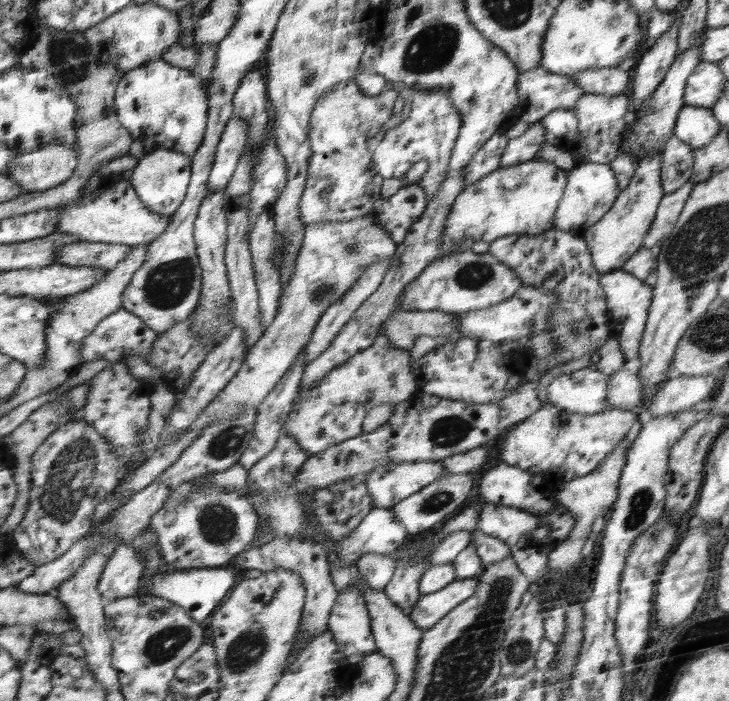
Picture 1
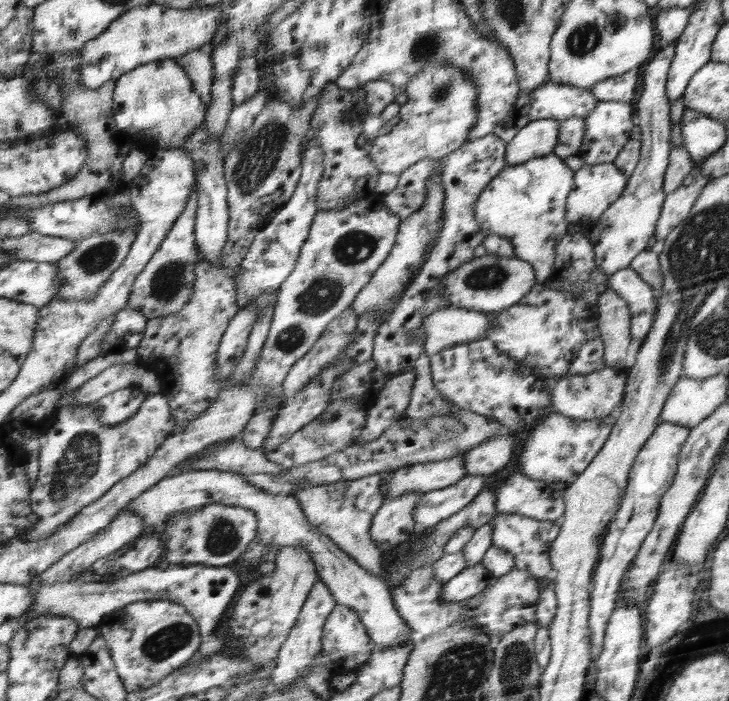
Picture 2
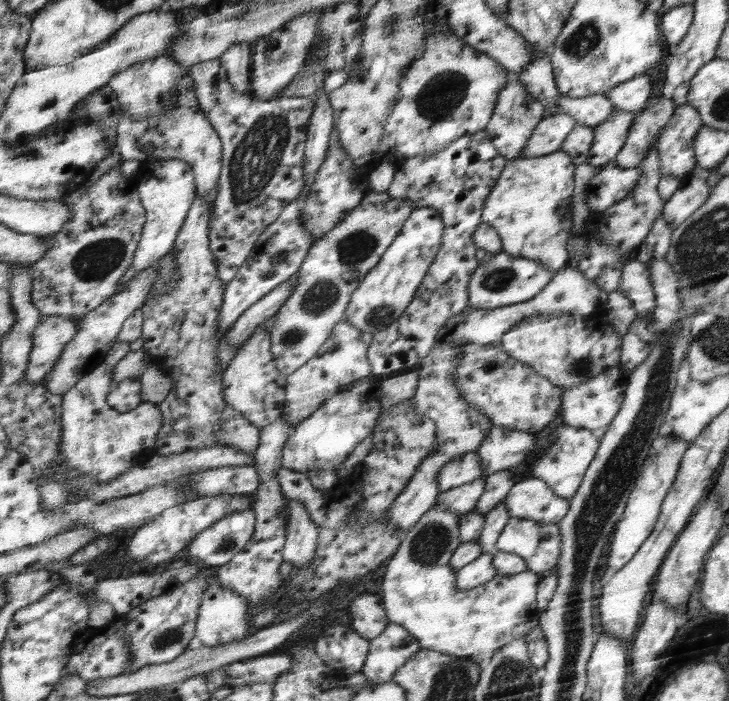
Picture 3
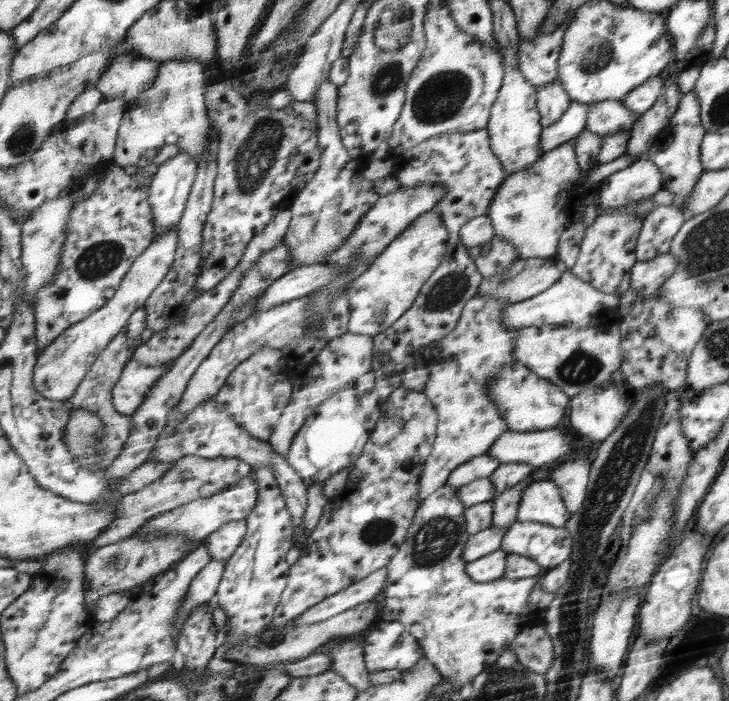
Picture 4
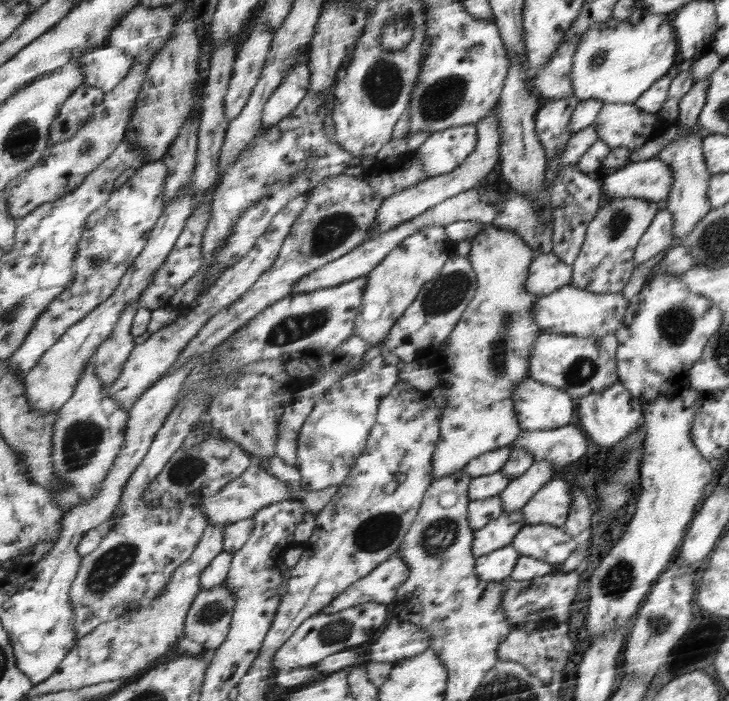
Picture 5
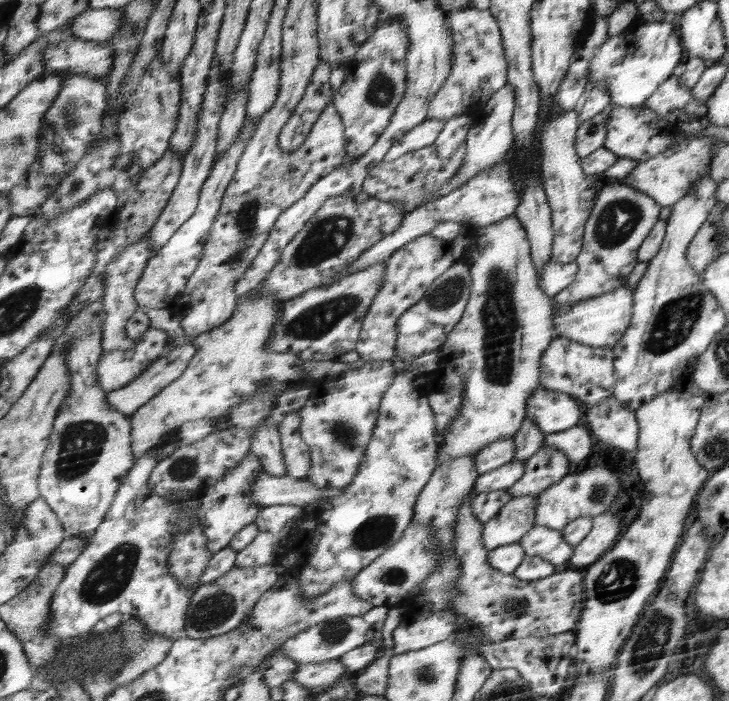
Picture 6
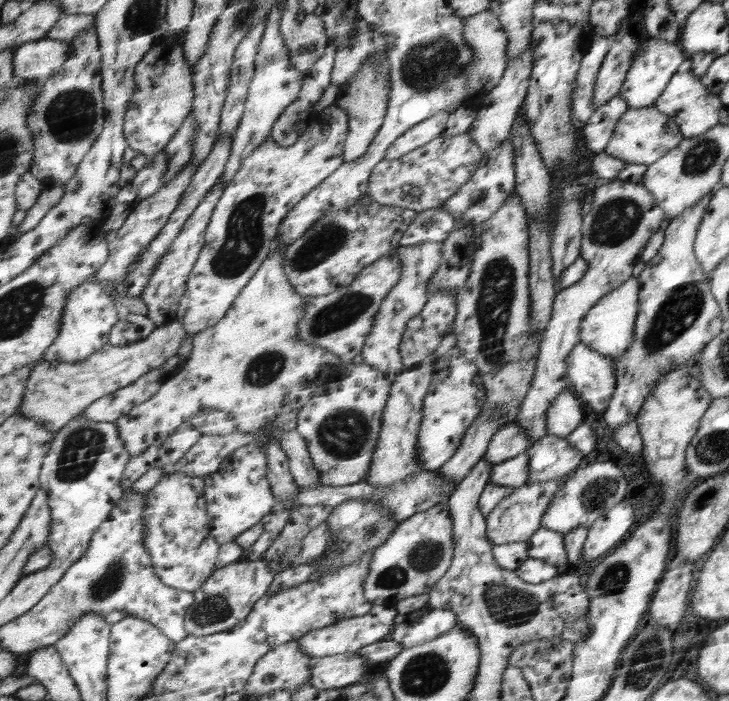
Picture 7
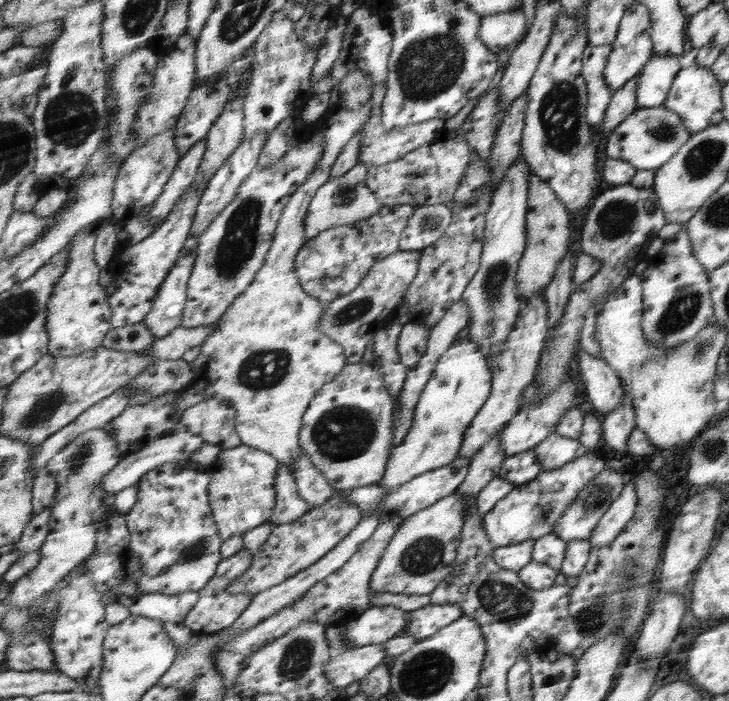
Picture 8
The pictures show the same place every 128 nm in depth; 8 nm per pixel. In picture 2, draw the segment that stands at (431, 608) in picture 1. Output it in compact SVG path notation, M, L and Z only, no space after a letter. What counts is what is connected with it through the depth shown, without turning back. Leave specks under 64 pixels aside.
M481 562L469 567L467 566L460 574L443 583L441 598L445 603L459 603L481 593L486 588L488 580L493 578Z

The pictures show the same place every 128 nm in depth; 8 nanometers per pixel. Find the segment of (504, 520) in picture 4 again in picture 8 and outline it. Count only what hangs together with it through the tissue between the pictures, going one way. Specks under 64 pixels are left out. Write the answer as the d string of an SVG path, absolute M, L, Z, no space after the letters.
M557 433L550 434L534 449L542 471L559 469L589 451L580 444L579 439L568 438Z

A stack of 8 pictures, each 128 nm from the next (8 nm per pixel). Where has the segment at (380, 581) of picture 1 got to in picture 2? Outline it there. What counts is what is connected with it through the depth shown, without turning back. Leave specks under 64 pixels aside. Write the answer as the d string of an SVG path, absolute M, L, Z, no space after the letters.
M380 474L370 475L328 485L300 485L291 492L298 499L303 513L312 526L333 540L340 550L351 556L368 574L376 577L381 577L382 560L389 562L389 555L379 550L370 533L376 513L383 506L384 496L380 492L381 480Z

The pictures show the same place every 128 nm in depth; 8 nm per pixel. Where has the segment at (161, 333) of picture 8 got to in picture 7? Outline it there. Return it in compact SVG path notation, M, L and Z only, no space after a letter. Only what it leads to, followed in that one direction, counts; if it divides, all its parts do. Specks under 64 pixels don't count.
M221 178L206 193L206 196L200 201L192 216L185 220L184 226L181 228L180 234L174 239L174 242L168 249L168 254L163 256L161 263L157 266L156 273L152 276L152 280L148 282L148 288L142 295L142 300L149 308L150 319L154 320L158 326L168 325L177 319L177 311L180 298L186 291L186 282L190 277L191 270L194 268L196 259L200 250L206 242L204 235L208 226L213 210L217 205L218 199L222 196L225 189L225 182Z

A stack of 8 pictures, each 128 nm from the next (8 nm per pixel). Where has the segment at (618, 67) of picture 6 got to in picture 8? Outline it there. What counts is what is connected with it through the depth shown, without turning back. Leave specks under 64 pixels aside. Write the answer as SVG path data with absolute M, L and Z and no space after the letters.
M653 54L636 76L637 108L652 109L664 104L672 82L680 72L680 55Z

